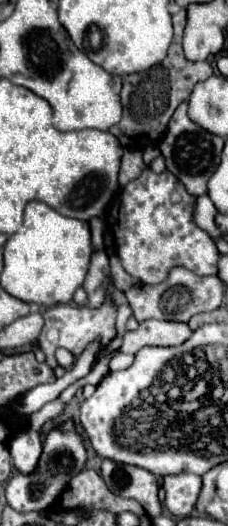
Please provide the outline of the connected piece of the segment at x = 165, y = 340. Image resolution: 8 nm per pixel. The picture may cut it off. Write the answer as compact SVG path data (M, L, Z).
M148 319L148 321L142 321L136 331L126 331L120 351L136 353L144 345L174 347L174 345L182 345L190 335L192 335L192 331L190 331L188 323Z

